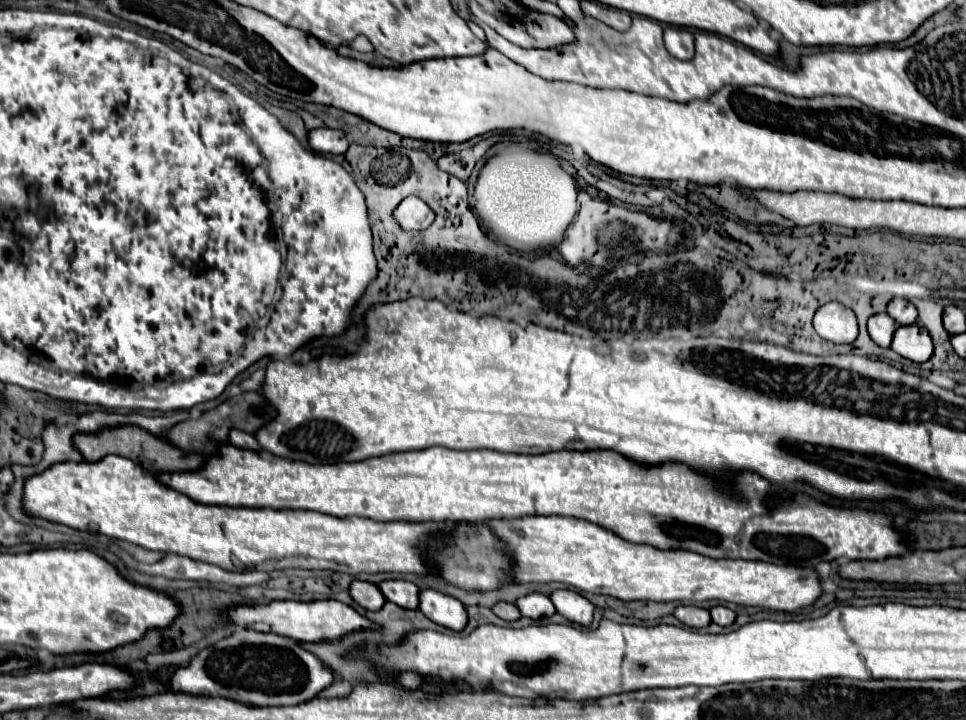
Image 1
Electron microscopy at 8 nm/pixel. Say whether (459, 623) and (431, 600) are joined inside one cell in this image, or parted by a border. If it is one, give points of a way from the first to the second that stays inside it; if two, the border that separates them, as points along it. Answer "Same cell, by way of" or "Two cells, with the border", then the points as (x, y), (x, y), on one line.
Same cell, by way of (450, 619), (439, 601)

